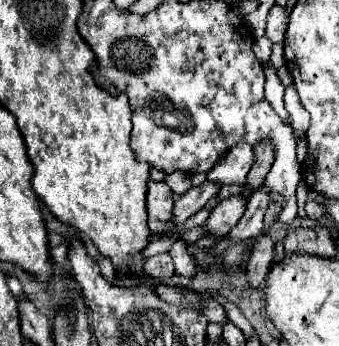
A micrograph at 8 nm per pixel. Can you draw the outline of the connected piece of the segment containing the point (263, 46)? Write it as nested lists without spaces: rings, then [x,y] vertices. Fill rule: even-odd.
[[[266,36],[256,38],[256,42],[254,42],[252,50],[254,50],[256,58],[264,64],[264,62],[268,62],[268,58],[270,58],[270,54],[272,54],[272,42],[270,42]]]

